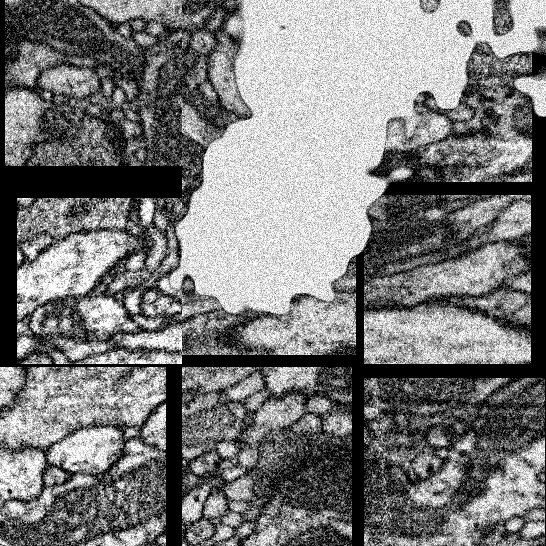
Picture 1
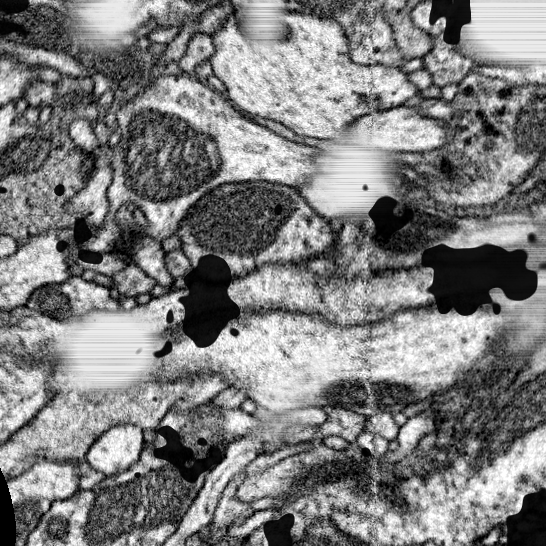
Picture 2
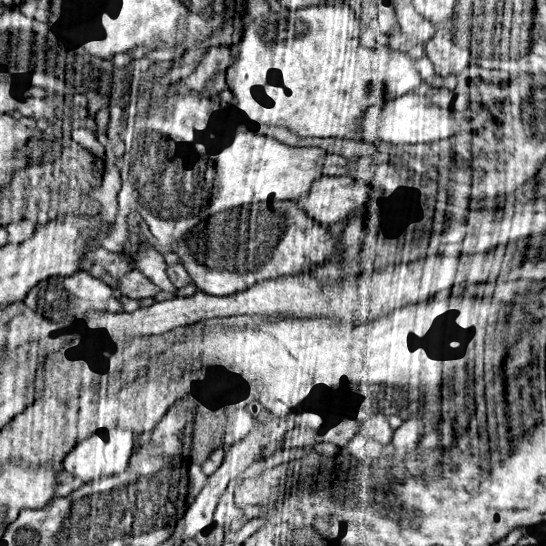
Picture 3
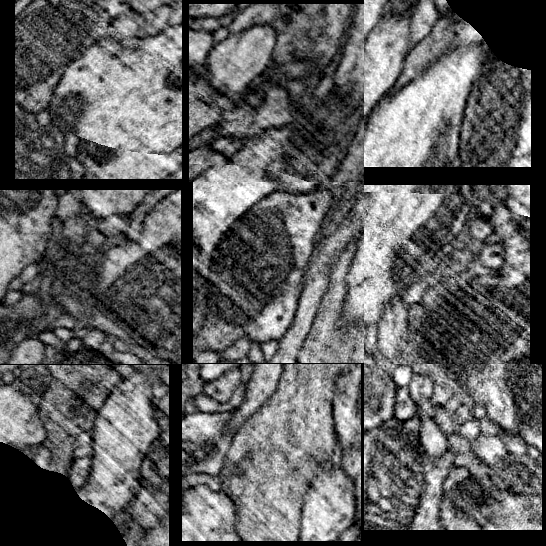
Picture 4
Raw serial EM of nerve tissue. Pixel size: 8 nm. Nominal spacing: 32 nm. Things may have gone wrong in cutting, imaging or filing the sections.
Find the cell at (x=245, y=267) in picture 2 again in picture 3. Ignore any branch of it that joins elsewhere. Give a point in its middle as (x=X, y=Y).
(x=229, y=249)

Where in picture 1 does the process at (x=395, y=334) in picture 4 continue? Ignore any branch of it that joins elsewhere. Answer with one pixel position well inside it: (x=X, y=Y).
(x=276, y=413)

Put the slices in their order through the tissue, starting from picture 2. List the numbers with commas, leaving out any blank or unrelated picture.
2, 3, 1, 4

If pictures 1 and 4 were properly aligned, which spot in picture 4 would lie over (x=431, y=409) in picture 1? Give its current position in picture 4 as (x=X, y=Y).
(x=459, y=220)

